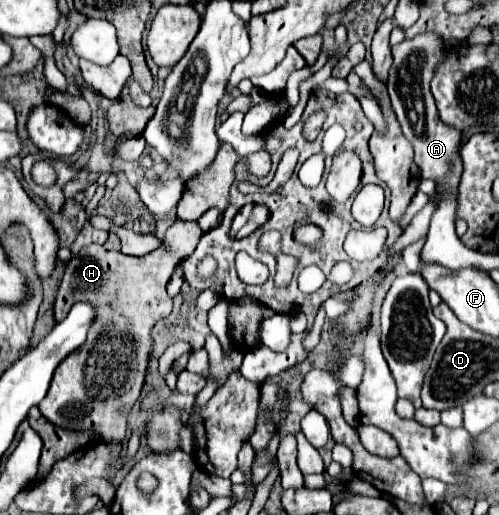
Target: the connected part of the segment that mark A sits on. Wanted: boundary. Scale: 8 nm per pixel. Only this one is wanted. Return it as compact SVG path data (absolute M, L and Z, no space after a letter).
M430 33L418 35L412 41L404 39L400 45L396 45L392 49L394 67L390 69L388 93L392 99L392 107L398 115L398 121L402 125L402 133L406 135L406 139L410 139L414 147L416 165L420 167L422 177L436 181L436 187L440 191L450 191L450 189L458 189L460 175L462 175L460 131L452 131L452 127L446 127L438 119L434 97L430 93L430 79L434 67L438 65L438 59L442 59L442 51L444 51L442 39Z

